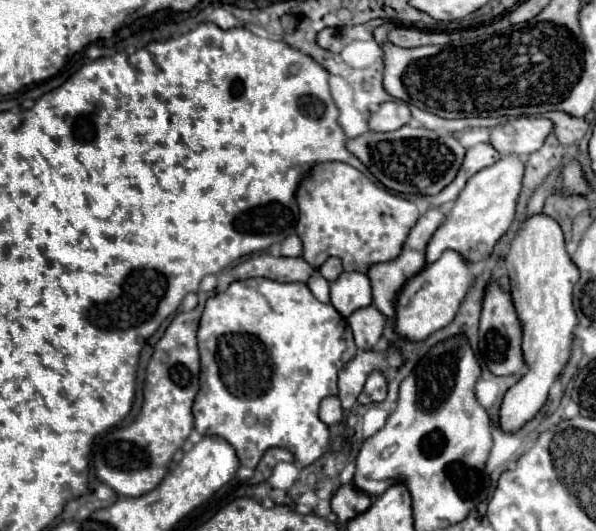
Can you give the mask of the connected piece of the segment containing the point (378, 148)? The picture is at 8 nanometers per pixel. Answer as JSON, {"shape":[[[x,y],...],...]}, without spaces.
{"shape":[[[402,126],[394,132],[366,132],[348,140],[346,148],[388,188],[400,194],[438,194],[458,174],[466,148],[452,134],[438,134],[426,128]]]}

